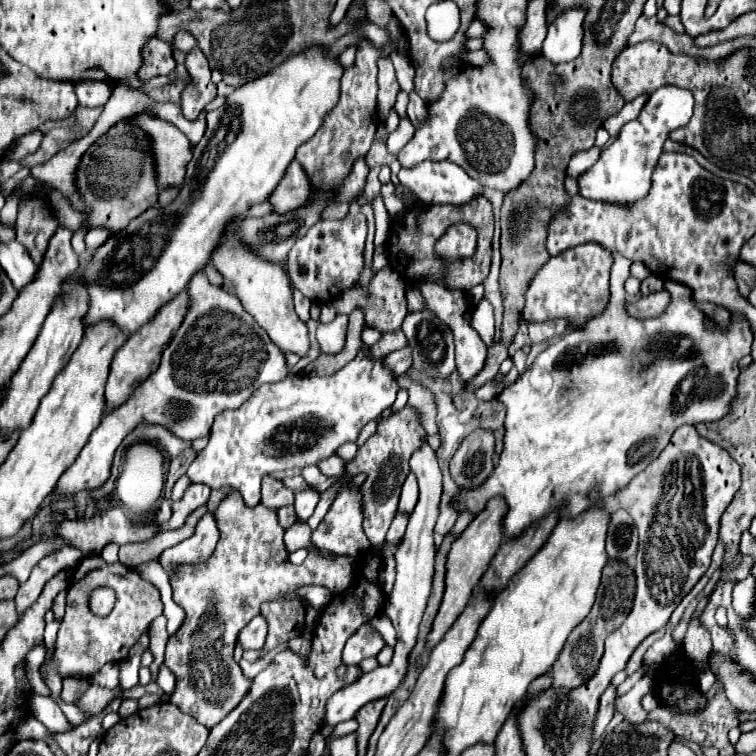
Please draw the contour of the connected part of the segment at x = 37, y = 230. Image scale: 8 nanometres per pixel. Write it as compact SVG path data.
M27 198L19 206L19 216L17 216L17 242L21 242L31 258L39 264L47 252L51 234L59 228L55 214L47 208L47 202L43 198Z

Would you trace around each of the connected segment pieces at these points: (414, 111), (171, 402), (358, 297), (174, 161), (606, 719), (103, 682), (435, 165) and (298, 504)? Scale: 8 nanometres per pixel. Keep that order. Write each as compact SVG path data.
M411 92L409 94L409 106L407 106L407 114L409 114L409 120L413 122L415 128L419 128L427 116L429 116L429 104L425 100L421 100L417 96L417 92Z
M197 272L191 278L189 286L191 288L187 288L187 294L189 294L187 314L185 314L179 330L171 338L169 346L165 348L163 358L161 358L161 366L145 382L141 382L135 388L131 398L121 408L103 416L101 424L93 430L89 442L85 444L85 448L81 450L77 460L59 478L59 482L55 486L55 494L69 496L69 494L77 494L81 490L101 488L111 476L111 464L113 464L115 450L121 446L125 436L135 426L159 424L159 426L167 428L171 434L175 434L177 438L193 442L193 440L205 438L209 434L211 424L221 410L239 408L239 404L243 404L243 400L247 400L251 396L251 392L255 392L261 384L279 382L279 380L285 380L289 376L289 368L285 364L283 352L271 342L267 332L247 314L247 310L243 308L243 304L239 302L237 296L225 292L219 286L213 286L207 280L205 272Z
M385 266L381 268L373 282L371 282L371 288L369 292L365 292L361 286L355 286L355 288L349 288L347 292L343 292L343 298L341 300L335 300L333 302L337 314L351 314L355 310L355 306L361 306L365 310L365 322L371 324L373 328L377 328L381 334L387 334L387 332L397 332L401 330L401 322L403 322L403 316L407 314L407 300L405 300L405 282L401 278L401 274L391 268L391 266Z
M139 116L133 118L135 126L141 126L153 140L153 152L157 160L157 174L161 186L181 186L185 166L191 160L191 146L187 136L171 122Z
M609 686L599 702L599 716L595 720L595 738L601 738L607 724L611 722L611 718L615 714L615 700L617 700L617 690L615 690L615 686Z
M107 663L103 668L91 676L73 676L76 679L87 681L91 684L99 684L100 686L110 689L119 688L119 664Z
M426 160L411 170L401 168L397 176L401 184L413 190L423 204L469 204L473 198L481 196L485 190L485 186L479 180L471 178L461 166L448 161Z
M315 488L303 490L295 494L295 512L299 520L307 520L319 502L319 492Z

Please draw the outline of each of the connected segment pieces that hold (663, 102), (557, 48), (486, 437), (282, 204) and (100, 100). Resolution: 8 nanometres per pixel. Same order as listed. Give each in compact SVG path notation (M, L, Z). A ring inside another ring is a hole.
M665 86L653 92L653 96L643 106L641 114L635 120L627 122L621 128L617 140L611 146L603 148L599 160L577 178L579 194L583 198L601 200L619 206L629 206L645 198L651 188L651 176L663 152L663 142L667 140L667 134L675 128L685 126L691 118L691 110L693 110L693 96L683 88Z
M571 8L559 14L553 24L549 24L547 38L541 50L541 54L549 62L563 64L575 60L581 54L583 18L585 18L583 8Z
M485 428L473 430L461 442L459 450L451 458L451 476L457 482L457 486L459 488L475 488L475 486L479 486L493 472L493 462L491 462L493 452L495 452L495 436L493 436L493 430L485 430Z
M293 160L287 168L287 176L283 176L279 188L275 188L269 202L275 206L277 214L285 214L307 204L311 196L313 196L313 184L305 168L297 160Z
M83 80L83 82L75 82L73 86L75 86L75 94L79 98L79 106L85 106L85 108L103 106L113 92L111 84L97 82L97 80Z

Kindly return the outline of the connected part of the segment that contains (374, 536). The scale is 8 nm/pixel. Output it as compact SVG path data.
M405 406L391 418L379 422L377 432L359 448L355 460L347 464L347 470L361 470L367 474L367 480L361 484L363 496L363 530L373 546L381 546L385 542L387 530L395 518L399 504L399 488L409 474L409 458L415 448L425 440L425 432L419 426L417 414Z

